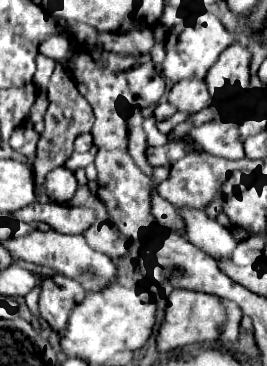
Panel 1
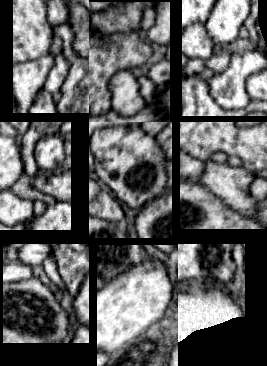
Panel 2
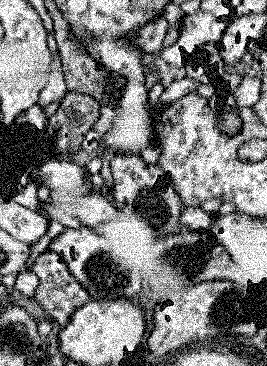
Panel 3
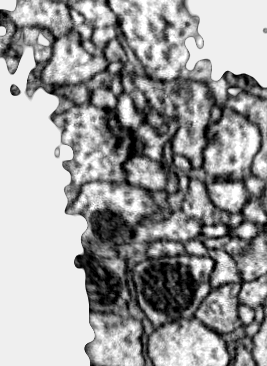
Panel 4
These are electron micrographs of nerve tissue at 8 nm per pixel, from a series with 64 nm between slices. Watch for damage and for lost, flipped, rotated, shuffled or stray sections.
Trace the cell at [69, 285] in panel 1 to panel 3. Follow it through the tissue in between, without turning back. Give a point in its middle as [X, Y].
[60, 294]

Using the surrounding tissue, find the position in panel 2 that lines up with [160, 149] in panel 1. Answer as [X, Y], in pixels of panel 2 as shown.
[155, 112]

